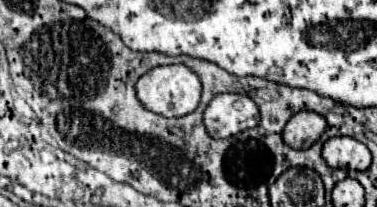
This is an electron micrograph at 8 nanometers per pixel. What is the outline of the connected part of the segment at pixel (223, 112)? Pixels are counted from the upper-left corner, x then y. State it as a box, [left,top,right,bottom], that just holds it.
[204,93,258,139]

